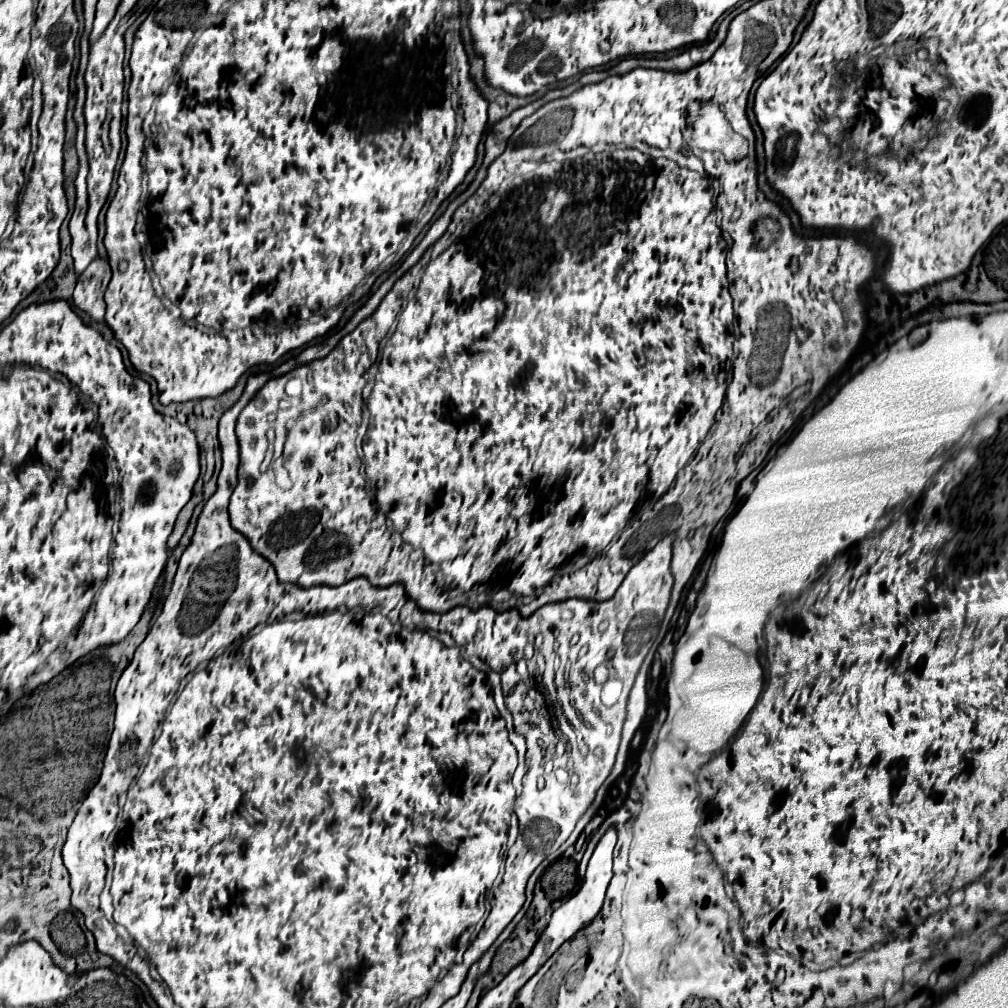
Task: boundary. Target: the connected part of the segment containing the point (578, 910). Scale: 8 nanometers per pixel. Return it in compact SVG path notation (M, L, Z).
M614 827L608 829L606 835L600 839L600 843L598 843L598 847L594 849L594 853L592 853L592 857L590 857L590 863L587 865L582 889L580 889L574 897L570 897L560 909L556 909L556 911L552 913L552 919L550 919L550 923L548 923L544 935L540 935L536 947L534 947L532 953L530 953L530 957L524 961L524 977L526 977L524 983L560 949L560 945L562 945L564 941L574 939L576 933L582 931L582 929L586 929L586 927L594 921L594 917L600 913L602 903L604 903L606 887L608 887L608 883L610 883L610 879L612 879L612 851L614 851L614 845L616 845L617 840L617 830L614 829Z

